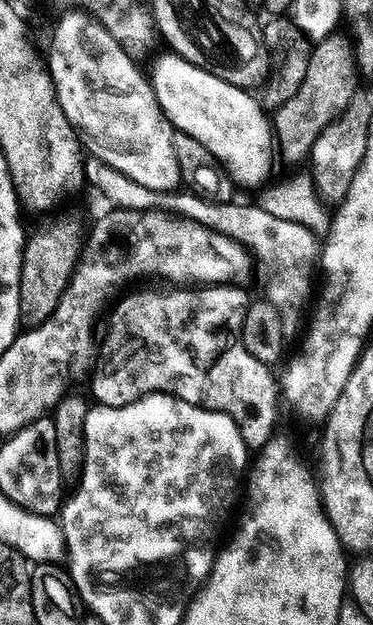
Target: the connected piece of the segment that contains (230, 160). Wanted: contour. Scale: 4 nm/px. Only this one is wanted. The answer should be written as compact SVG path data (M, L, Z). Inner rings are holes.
M165 51L158 59L153 67L153 73L151 72L151 80L159 107L164 111L165 118L172 123L174 130L191 135L191 139L199 139L199 143L207 147L209 154L227 174L228 180L230 177L234 181L234 186L252 191L256 185L266 184L264 181L268 179L269 172L273 169L273 157L275 161L275 134L266 110L250 90L235 87L211 75L205 69L195 67L187 59L178 57L172 51Z

